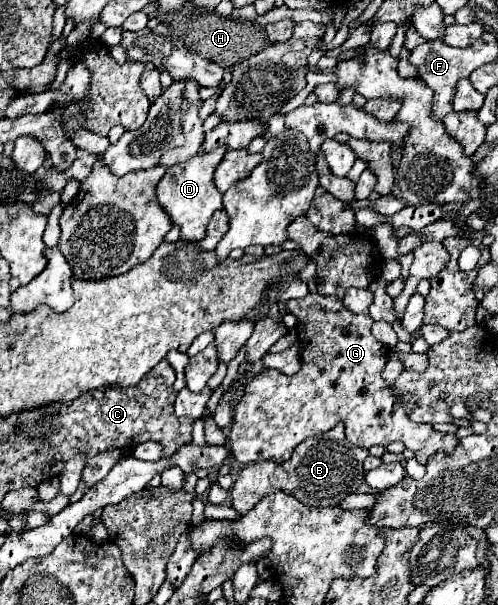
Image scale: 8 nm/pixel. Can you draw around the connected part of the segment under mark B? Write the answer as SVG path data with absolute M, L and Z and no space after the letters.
M335 426L333 430L311 436L303 440L295 450L293 456L287 462L253 462L247 464L235 478L235 484L231 488L231 506L245 514L251 510L263 496L283 490L297 500L301 500L307 506L337 506L341 504L347 494L357 492L357 488L363 484L363 460L369 456L367 450L359 446L351 446L351 442L345 438L343 426Z

